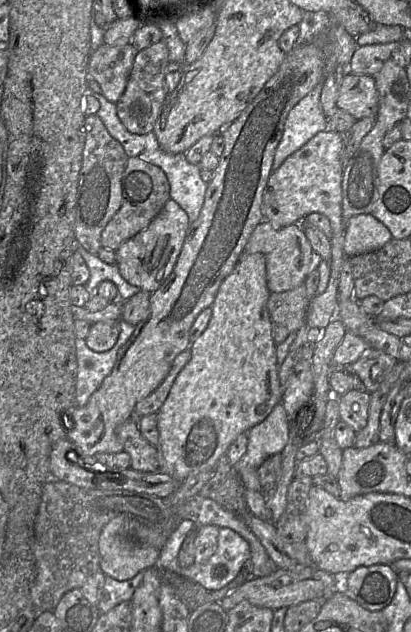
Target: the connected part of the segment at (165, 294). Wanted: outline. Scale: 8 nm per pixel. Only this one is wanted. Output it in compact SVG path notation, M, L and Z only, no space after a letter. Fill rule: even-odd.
M334 24L334 26L330 29L330 34L327 37L327 40L331 42L330 45L324 46L322 43L309 43L309 44L296 44L293 49L286 54L284 61L280 65L277 72L267 81L264 87L260 90L257 96L251 101L251 103L242 111L242 113L230 124L228 124L221 132L224 139L224 150L222 155L219 157L219 163L217 168L213 171L213 178L208 183L207 190L205 192L204 203L200 212L199 217L193 222L190 223L190 226L187 230L186 237L181 249L181 252L176 261L173 272L166 279L166 281L151 294L150 297L150 313L149 316L139 323L135 325L134 332L127 340L127 342L119 349L117 354L117 359L114 364L114 367L110 374L103 380L101 386L91 395L88 402L82 407L75 407L70 415L63 415L63 426L67 429L67 438L72 441L79 453L83 457L92 457L97 453L112 453L115 454L117 452L124 451L123 444L117 435L118 427L127 419L134 416L134 408L135 405L152 393L161 382L167 377L172 363L175 357L190 348L190 339L189 339L189 331L191 326L193 325L195 319L204 309L211 307L213 304L217 292L221 283L224 279L233 271L240 257L245 253L246 244L255 229L255 227L260 224L264 220L263 214L263 194L265 187L267 185L268 179L272 173L272 164L275 155L276 148L282 138L285 121L291 109L302 99L304 98L310 91L312 91L317 85L322 83L325 75L326 75L326 65L328 63L338 63L338 64L348 64L355 50L359 47L356 43L356 37L351 36L342 26Z

